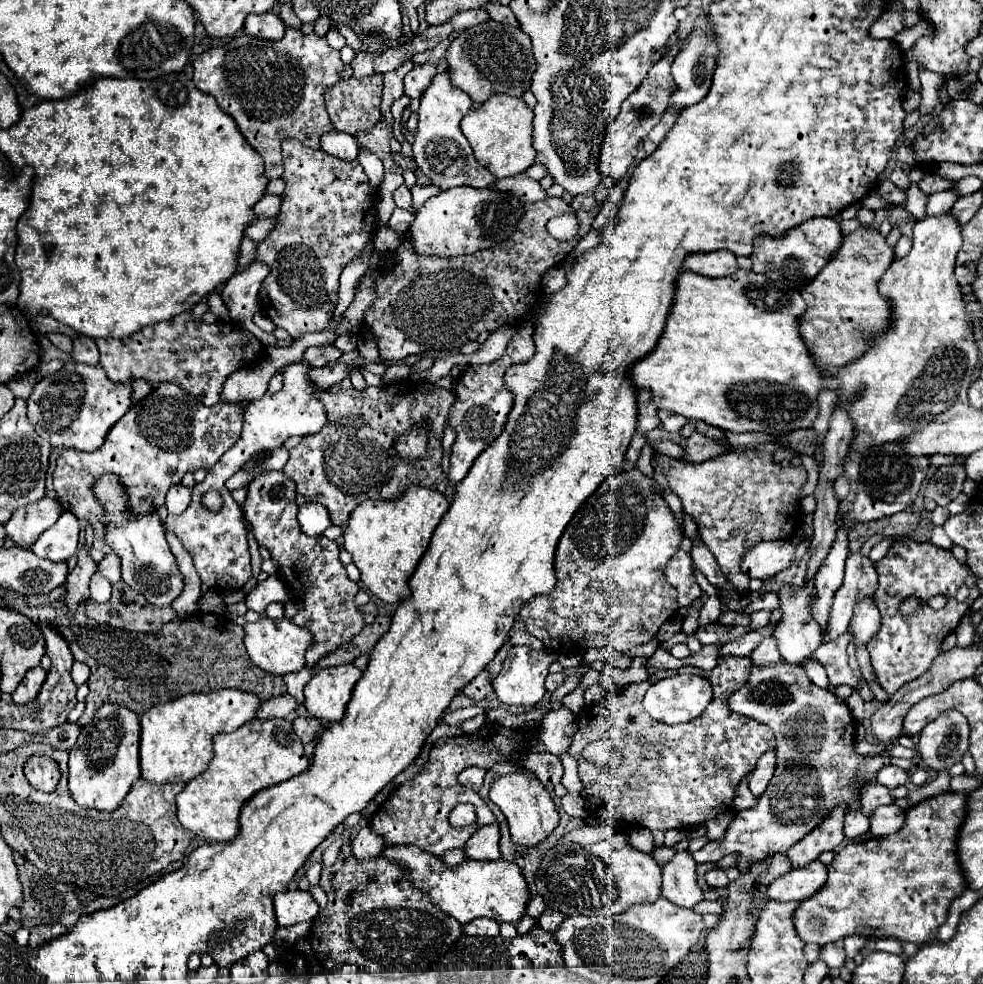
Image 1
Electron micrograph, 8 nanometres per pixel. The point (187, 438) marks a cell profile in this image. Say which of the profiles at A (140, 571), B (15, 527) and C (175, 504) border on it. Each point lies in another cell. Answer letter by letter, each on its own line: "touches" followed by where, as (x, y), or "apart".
A: touches (125, 494)
B: touches (59, 502)
C: touches (168, 490)

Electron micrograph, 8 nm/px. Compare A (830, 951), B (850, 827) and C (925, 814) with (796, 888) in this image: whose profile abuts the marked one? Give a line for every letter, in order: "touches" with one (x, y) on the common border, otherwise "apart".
A: apart
B: apart
C: touches (820, 888)

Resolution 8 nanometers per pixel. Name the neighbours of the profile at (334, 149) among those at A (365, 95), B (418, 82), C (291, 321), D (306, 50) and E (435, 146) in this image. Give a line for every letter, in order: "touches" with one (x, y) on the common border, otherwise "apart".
A: touches (344, 132)
B: apart
C: touches (337, 156)
D: touches (321, 137)
E: apart

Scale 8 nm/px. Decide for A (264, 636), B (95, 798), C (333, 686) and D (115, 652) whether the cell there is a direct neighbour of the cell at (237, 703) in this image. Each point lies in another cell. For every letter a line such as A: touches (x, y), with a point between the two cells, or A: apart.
A: apart
B: touches (139, 746)
C: apart
D: touches (202, 692)

